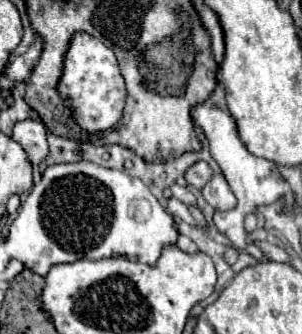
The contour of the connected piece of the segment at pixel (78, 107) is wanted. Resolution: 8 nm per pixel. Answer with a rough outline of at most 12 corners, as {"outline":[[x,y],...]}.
{"outline":[[77,33],[57,89],[85,131],[117,127],[127,85],[117,57]]}

